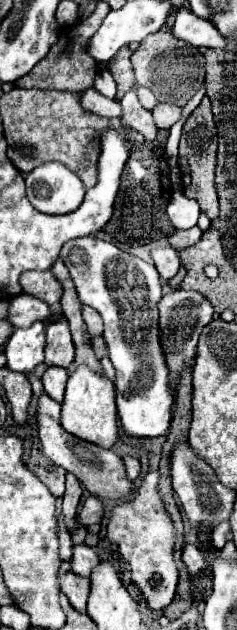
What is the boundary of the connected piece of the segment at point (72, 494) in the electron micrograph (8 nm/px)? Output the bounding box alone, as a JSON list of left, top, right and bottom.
[62,472,83,522]

